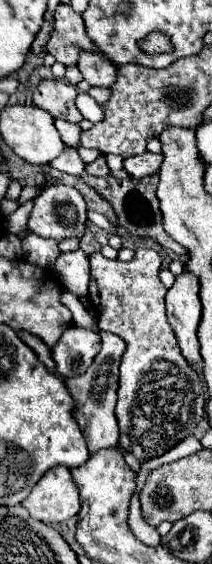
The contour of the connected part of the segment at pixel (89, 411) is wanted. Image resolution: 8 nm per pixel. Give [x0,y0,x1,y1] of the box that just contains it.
[66,331,126,453]

